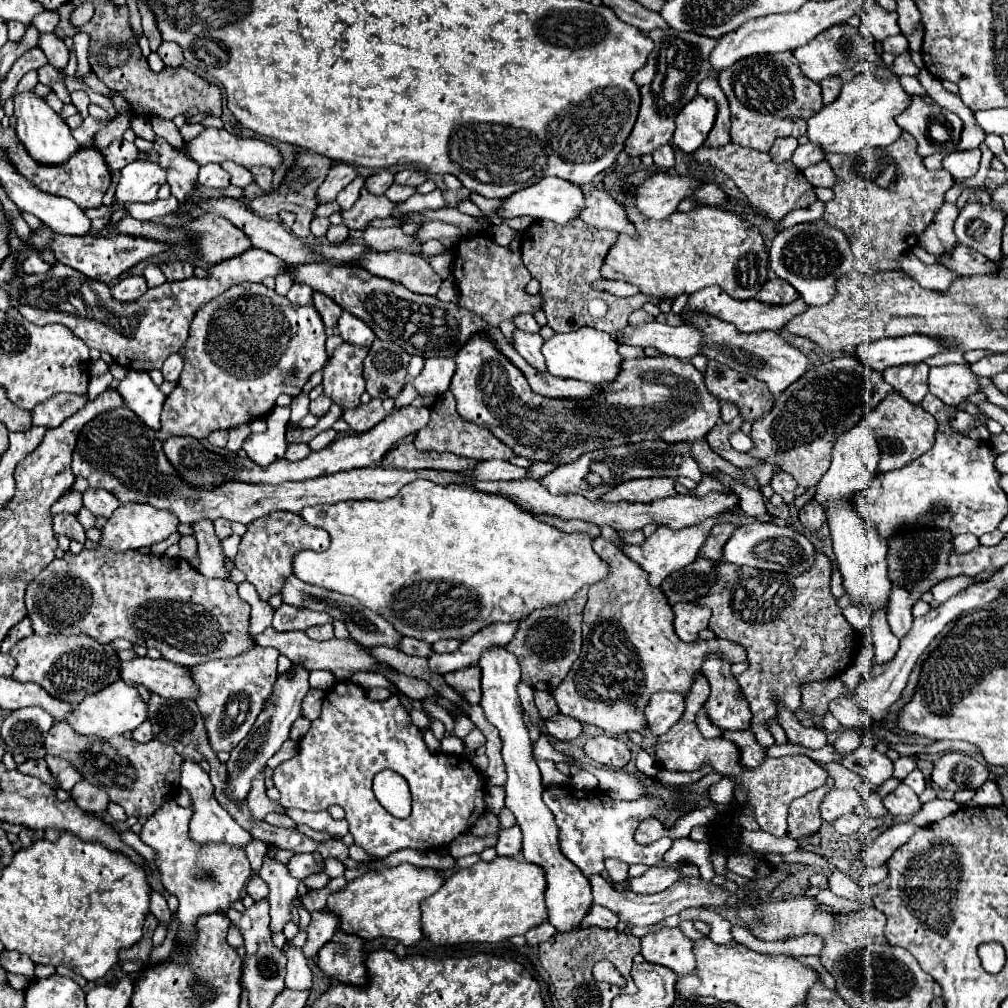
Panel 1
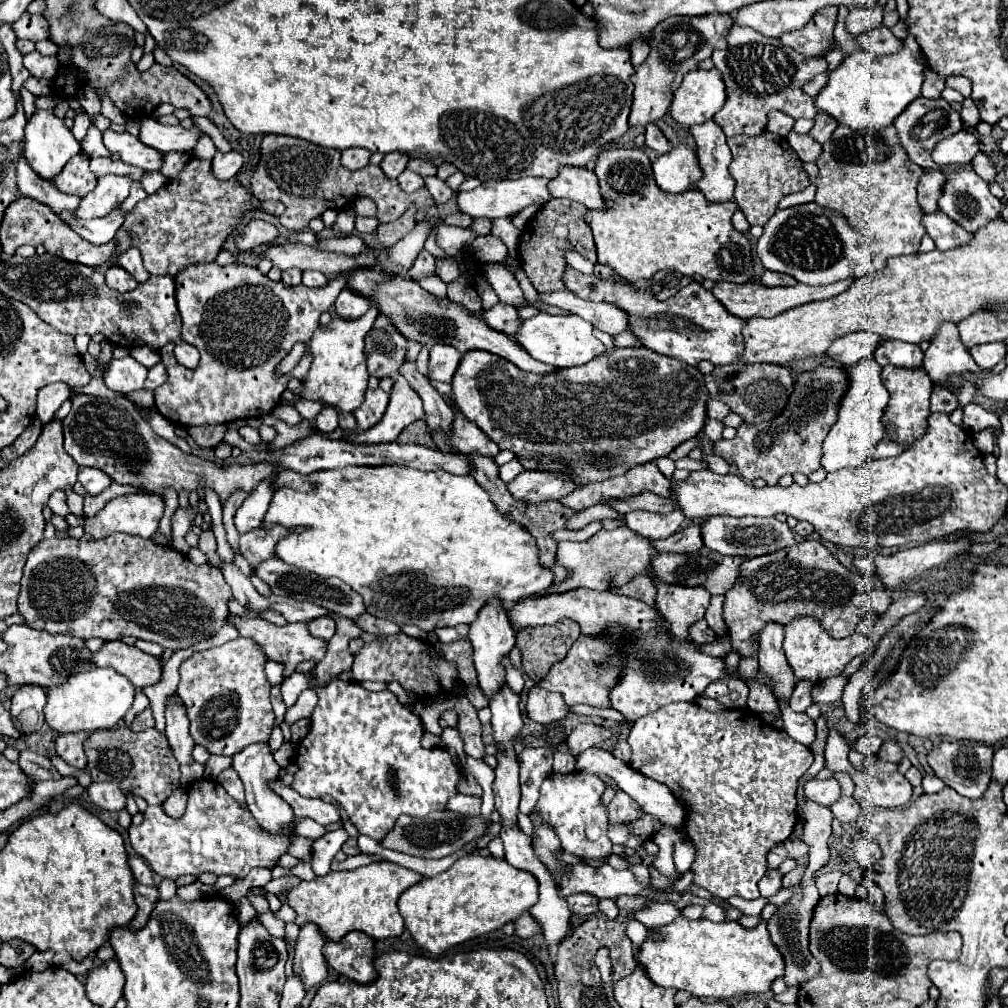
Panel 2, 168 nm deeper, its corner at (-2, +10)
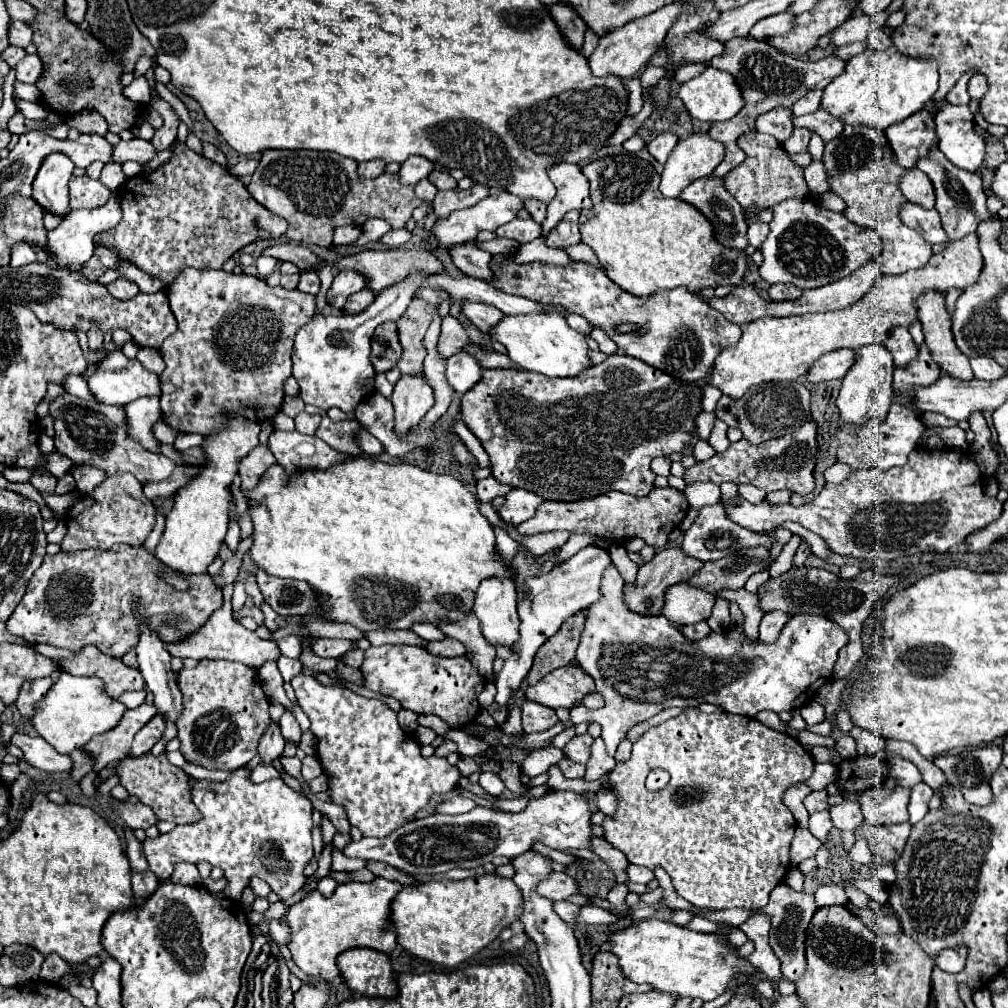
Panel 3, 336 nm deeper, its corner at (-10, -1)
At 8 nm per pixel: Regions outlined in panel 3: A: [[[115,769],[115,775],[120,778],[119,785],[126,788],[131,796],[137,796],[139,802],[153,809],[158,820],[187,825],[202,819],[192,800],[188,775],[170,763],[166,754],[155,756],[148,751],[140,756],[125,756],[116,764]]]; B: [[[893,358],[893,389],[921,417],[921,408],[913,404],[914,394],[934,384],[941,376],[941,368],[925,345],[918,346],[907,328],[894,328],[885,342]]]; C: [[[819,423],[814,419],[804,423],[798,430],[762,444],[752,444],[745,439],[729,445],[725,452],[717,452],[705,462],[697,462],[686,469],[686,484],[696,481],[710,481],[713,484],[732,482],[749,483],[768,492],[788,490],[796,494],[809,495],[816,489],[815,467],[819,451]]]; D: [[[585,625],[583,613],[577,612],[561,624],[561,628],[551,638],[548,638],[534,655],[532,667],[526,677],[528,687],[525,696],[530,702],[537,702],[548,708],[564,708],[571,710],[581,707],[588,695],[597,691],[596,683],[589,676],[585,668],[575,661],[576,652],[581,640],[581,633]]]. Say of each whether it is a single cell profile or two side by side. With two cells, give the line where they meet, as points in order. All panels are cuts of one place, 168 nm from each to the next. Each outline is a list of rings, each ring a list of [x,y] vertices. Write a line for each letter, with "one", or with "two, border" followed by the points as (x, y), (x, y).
A: one
B: two, border (919, 346), (919, 353), (915, 359), (904, 366), (895, 367)
C: one
D: two, border (575, 662), (556, 667), (533, 685), (528, 685)

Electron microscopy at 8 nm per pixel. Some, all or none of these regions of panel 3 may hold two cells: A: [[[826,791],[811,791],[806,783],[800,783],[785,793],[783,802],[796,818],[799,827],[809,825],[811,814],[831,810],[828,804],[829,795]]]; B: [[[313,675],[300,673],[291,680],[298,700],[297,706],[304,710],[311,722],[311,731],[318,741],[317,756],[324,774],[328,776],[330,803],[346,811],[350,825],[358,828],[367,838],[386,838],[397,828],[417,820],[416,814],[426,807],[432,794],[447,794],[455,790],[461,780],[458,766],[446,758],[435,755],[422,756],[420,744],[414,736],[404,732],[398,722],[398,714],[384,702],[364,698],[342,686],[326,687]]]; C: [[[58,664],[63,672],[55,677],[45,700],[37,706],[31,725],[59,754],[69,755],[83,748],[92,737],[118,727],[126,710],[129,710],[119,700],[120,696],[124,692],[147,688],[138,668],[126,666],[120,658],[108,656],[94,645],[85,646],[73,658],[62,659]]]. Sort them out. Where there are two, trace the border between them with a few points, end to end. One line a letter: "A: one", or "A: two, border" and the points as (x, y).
A: two, border (810, 790), (802, 801), (803, 806), (810, 815)
B: one
C: two, border (63, 671), (76, 675), (98, 677), (103, 682), (105, 690), (111, 696), (118, 699)

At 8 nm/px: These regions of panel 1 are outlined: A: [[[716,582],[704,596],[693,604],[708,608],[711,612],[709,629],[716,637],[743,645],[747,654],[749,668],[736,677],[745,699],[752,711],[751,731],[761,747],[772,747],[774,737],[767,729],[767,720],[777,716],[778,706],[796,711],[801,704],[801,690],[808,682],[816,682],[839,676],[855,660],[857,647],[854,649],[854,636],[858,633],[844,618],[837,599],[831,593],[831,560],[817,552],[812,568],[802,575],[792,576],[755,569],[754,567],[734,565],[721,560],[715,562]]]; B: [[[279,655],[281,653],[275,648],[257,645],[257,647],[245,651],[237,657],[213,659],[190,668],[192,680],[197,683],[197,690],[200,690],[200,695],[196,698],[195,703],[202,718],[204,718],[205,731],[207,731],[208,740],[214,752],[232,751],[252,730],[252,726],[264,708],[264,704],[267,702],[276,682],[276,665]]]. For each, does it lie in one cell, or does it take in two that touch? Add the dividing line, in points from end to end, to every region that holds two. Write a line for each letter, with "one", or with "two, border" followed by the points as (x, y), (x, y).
A: one
B: one

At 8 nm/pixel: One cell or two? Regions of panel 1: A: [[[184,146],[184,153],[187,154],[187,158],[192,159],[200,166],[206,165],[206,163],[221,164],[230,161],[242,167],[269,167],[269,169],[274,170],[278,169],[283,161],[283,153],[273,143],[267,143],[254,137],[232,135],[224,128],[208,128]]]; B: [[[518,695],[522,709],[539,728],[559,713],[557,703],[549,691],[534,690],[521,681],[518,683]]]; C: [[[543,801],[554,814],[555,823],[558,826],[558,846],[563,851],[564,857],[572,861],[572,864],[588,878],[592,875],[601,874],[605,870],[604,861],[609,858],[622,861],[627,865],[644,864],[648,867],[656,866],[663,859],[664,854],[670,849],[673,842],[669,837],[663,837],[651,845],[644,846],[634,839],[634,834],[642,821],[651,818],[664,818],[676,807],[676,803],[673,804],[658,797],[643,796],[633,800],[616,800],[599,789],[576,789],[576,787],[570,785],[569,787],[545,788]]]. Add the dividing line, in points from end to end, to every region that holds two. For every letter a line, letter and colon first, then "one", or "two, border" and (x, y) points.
A: one
B: two, border (535, 690), (533, 692), (535, 706), (538, 709), (539, 715), (545, 720)
C: one

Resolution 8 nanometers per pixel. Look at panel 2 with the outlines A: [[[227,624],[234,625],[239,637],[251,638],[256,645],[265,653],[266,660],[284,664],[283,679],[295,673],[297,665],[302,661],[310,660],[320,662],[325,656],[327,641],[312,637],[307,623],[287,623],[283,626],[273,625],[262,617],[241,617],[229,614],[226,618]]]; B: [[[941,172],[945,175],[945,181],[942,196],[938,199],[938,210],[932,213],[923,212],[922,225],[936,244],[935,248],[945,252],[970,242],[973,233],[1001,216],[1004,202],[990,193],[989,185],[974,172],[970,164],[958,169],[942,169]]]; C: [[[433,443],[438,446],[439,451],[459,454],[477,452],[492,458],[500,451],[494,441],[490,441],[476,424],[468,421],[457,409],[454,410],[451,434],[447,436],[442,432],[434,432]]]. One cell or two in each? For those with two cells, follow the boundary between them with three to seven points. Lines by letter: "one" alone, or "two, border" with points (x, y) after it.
A: one
B: two, border (938, 210), (941, 210), (972, 234)
C: one

